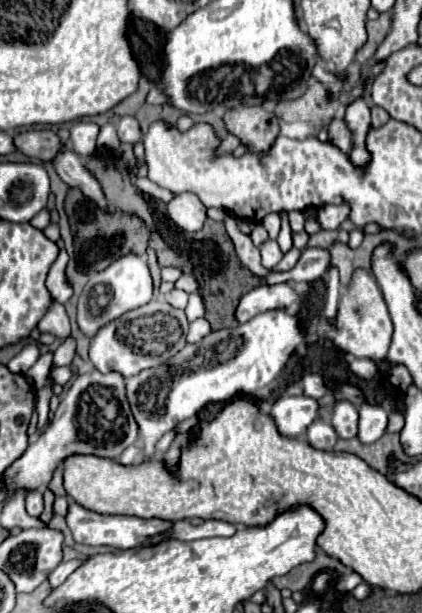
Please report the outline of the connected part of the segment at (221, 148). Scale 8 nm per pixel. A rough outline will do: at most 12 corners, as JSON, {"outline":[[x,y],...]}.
{"outline":[[228,132],[216,146],[214,154],[222,156],[240,146],[238,138]]}

